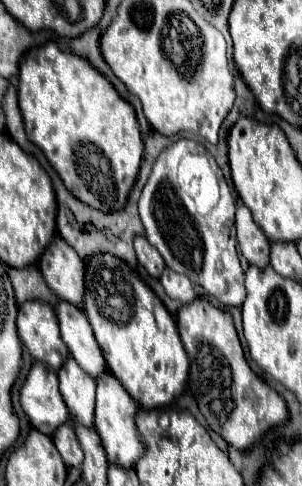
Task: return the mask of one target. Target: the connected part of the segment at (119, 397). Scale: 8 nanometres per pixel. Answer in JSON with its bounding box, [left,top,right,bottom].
[95,373,145,469]

